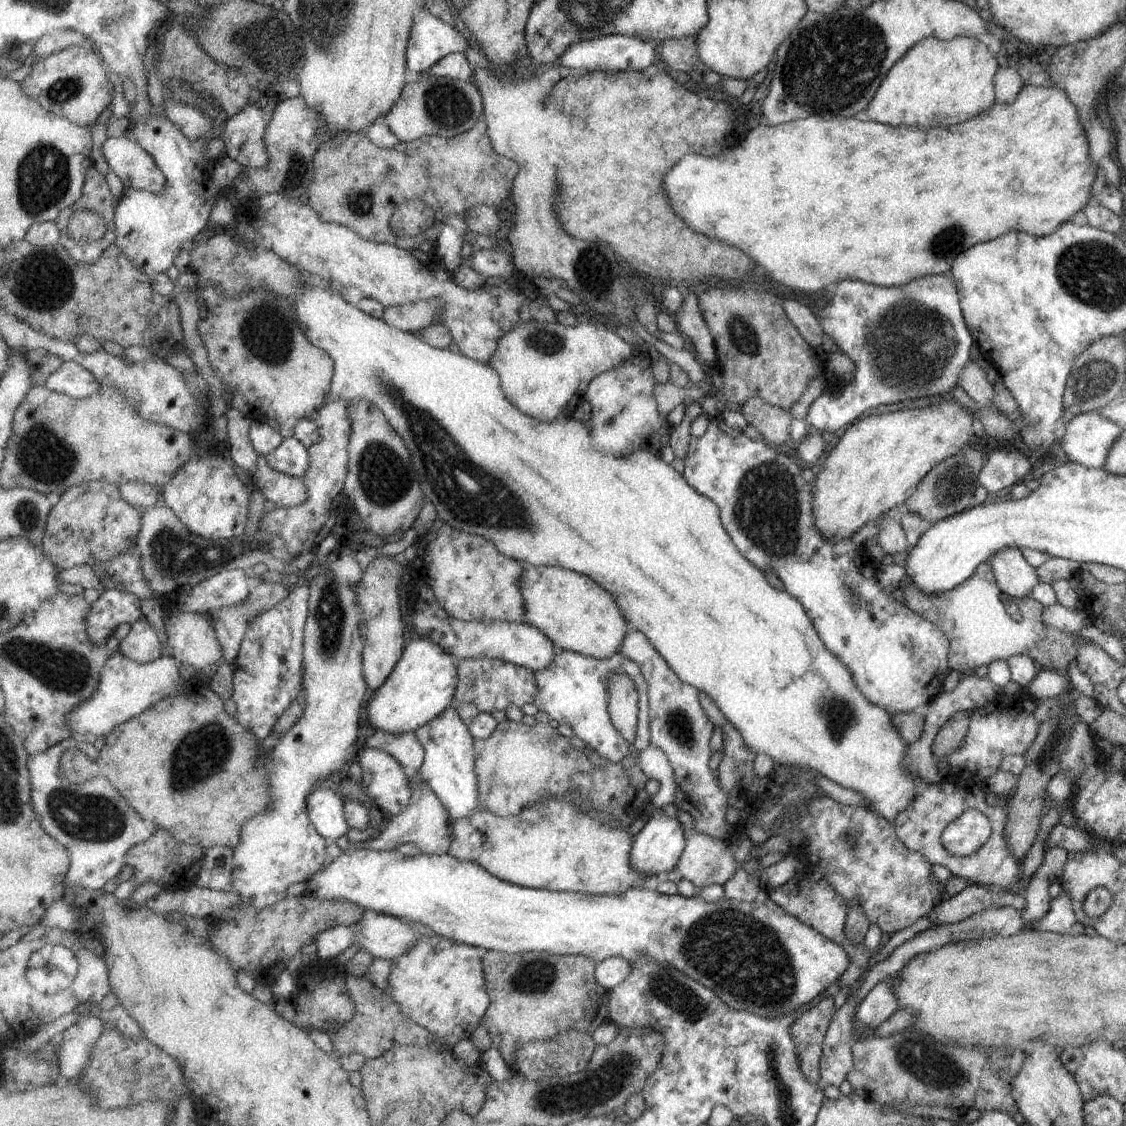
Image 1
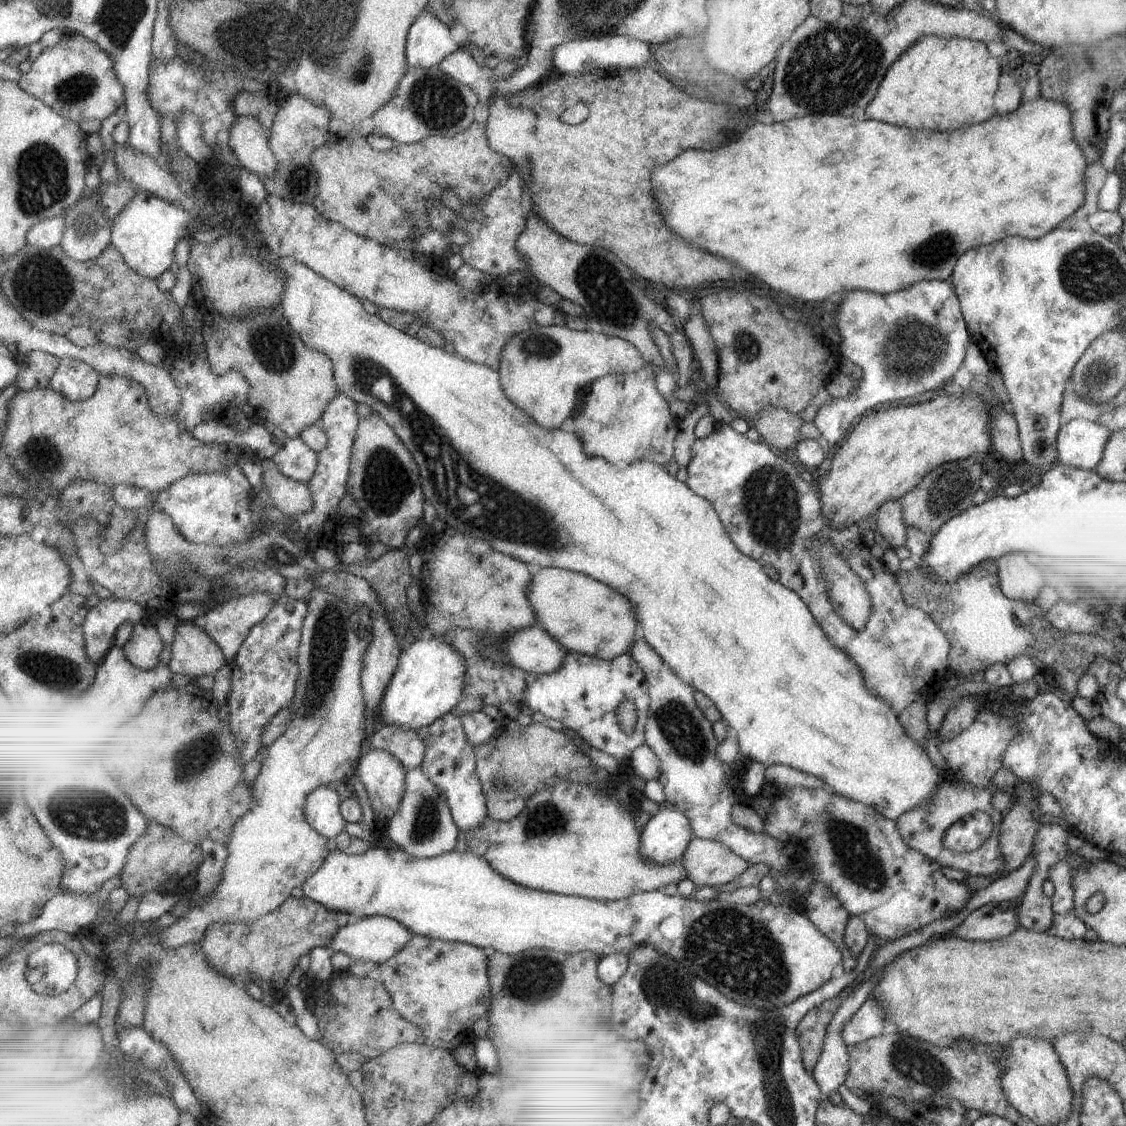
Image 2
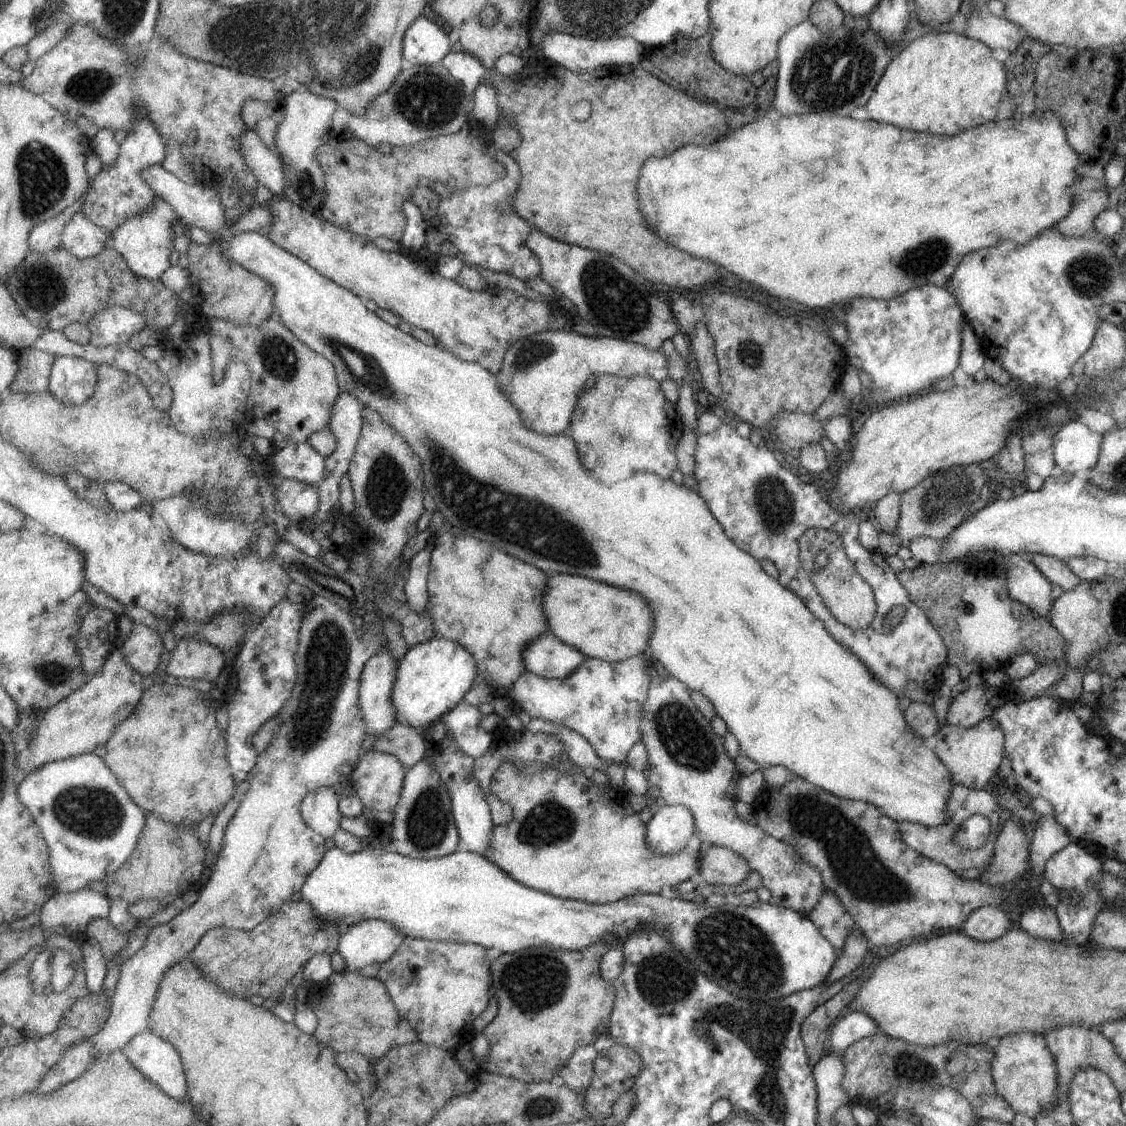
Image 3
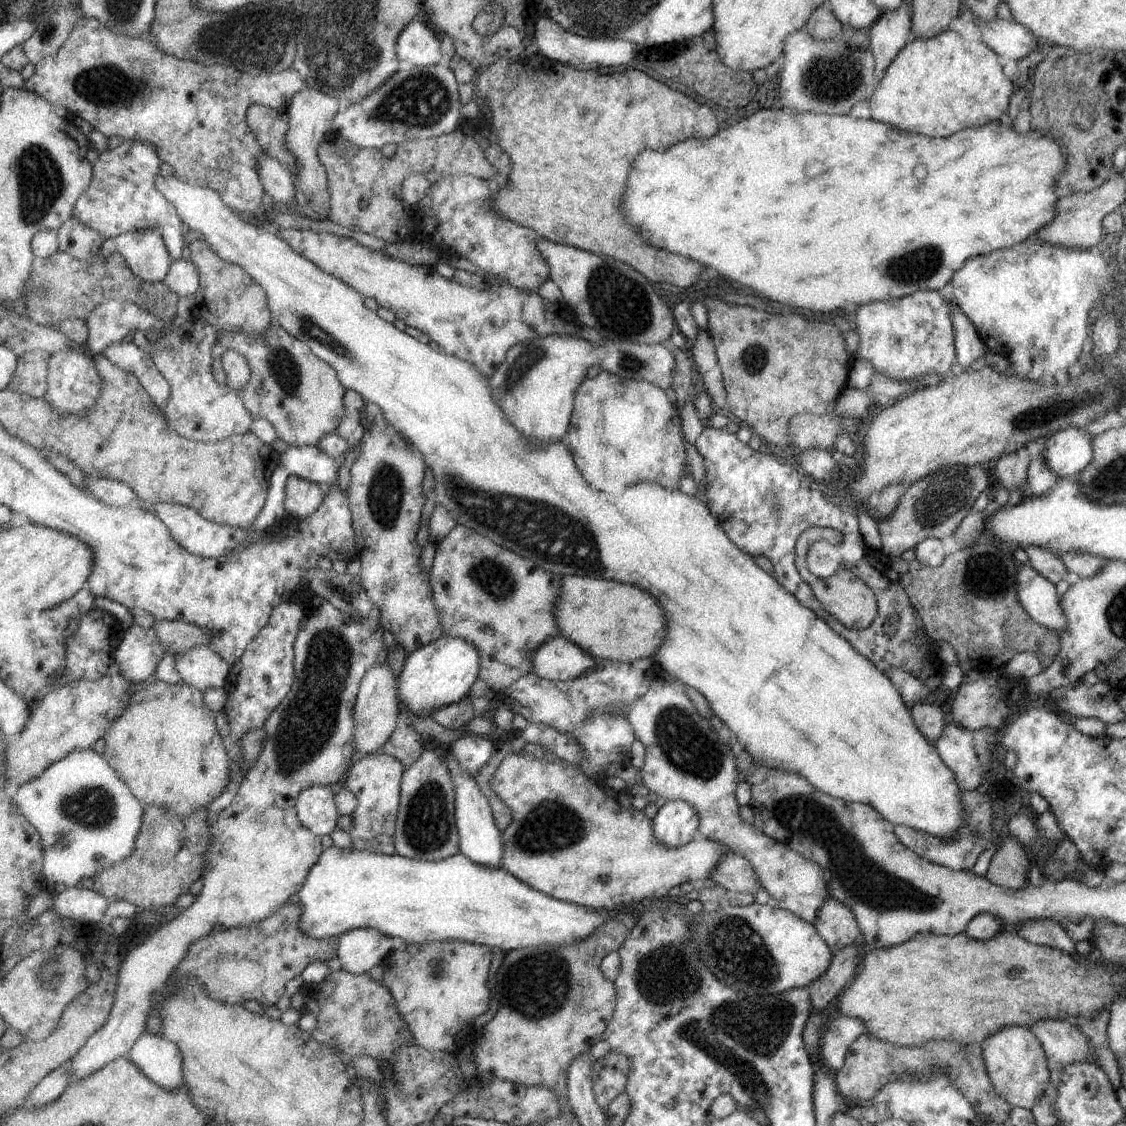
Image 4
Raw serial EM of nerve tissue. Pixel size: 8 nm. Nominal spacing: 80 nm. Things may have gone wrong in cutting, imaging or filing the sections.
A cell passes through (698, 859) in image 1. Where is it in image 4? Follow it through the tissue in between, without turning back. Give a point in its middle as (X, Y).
(735, 874)

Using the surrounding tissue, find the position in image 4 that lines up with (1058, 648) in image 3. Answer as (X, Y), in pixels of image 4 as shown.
(1058, 648)

